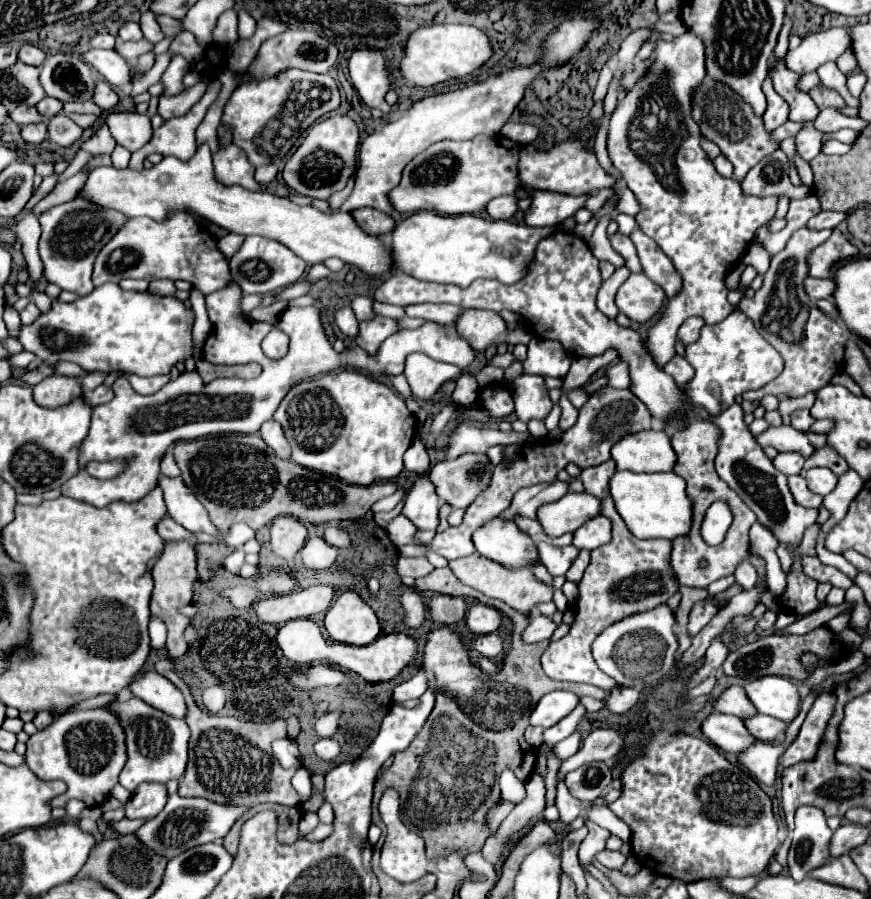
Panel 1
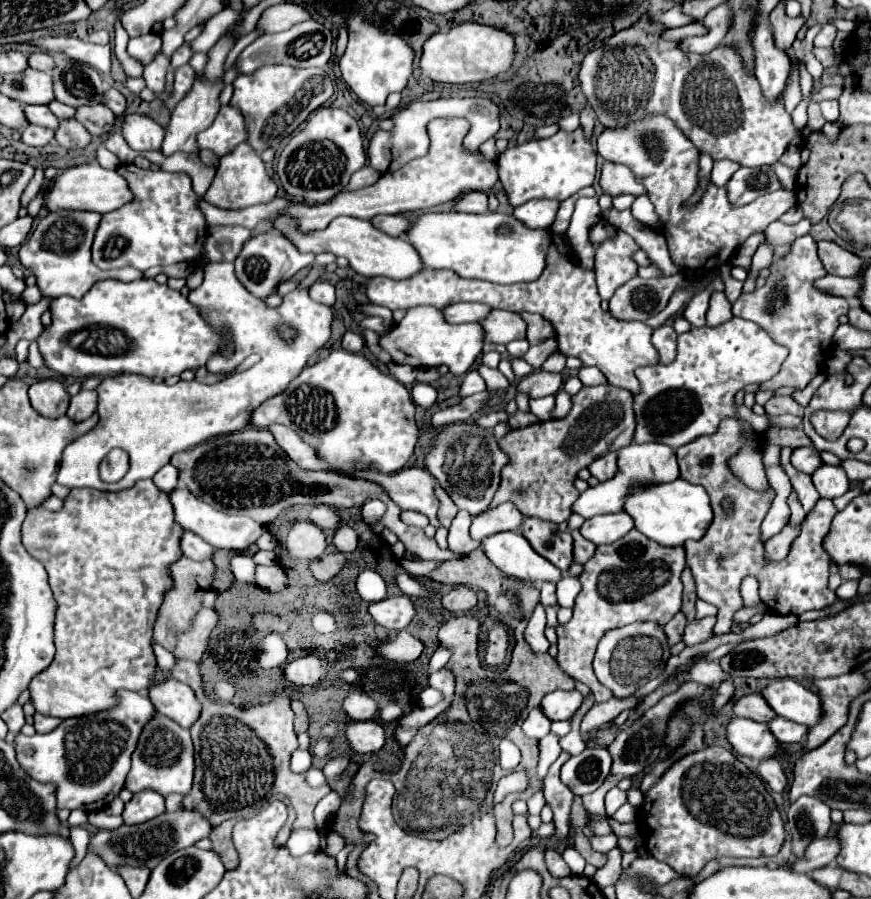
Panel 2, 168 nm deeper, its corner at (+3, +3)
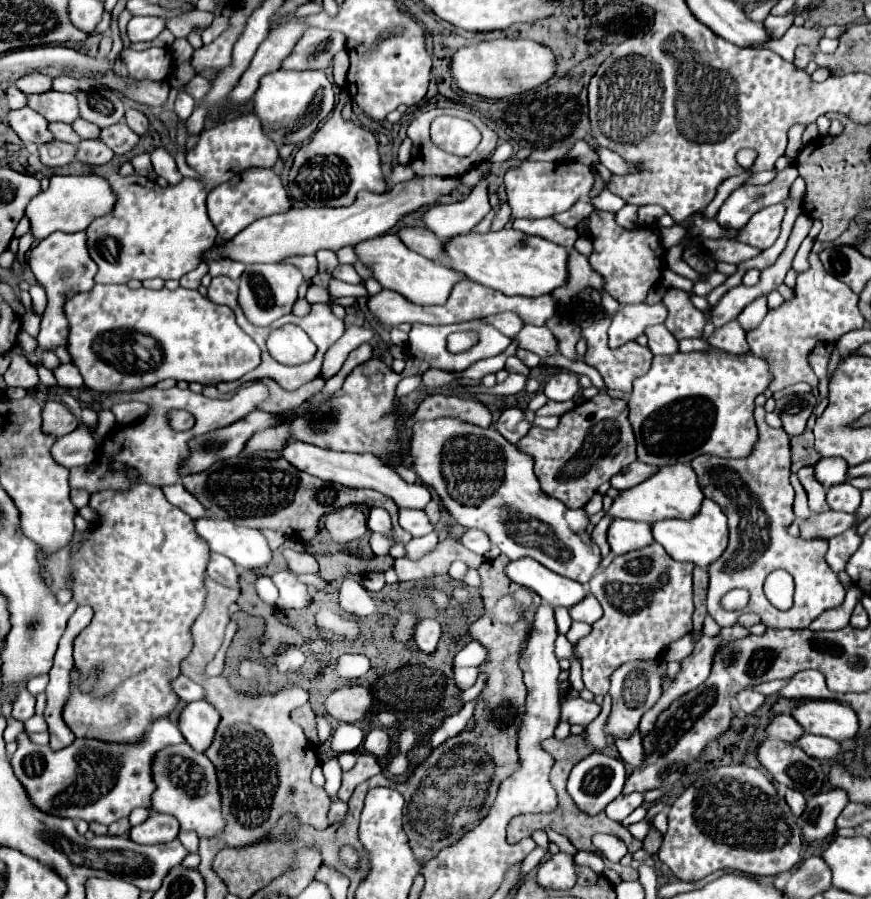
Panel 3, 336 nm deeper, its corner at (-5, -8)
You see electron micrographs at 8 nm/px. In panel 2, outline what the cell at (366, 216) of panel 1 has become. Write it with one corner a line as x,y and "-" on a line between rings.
395,214
395,216
375,216
371,220
371,224
379,230
383,230
389,236
405,236
407,230
411,228
411,220
405,218
403,214

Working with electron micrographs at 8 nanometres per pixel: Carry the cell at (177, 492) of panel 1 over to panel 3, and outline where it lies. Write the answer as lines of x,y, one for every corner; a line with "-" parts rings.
199,517
195,531
209,543
211,551
229,557
243,569
259,569
271,561
271,549
259,529
239,527
217,517

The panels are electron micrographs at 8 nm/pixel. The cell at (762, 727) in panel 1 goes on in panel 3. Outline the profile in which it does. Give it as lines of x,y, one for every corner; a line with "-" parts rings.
803,735
795,741
795,745
799,749
803,749
805,753
809,753
809,757
815,759
831,759
837,757
843,751
843,745
829,739
829,737
819,737
819,735

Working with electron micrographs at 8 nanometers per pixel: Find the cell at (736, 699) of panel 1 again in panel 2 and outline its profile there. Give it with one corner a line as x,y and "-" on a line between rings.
747,694
747,696
739,698
733,706
733,714
739,718
751,718
757,722
769,722
777,716
773,712
773,708
767,706
767,702
761,694

